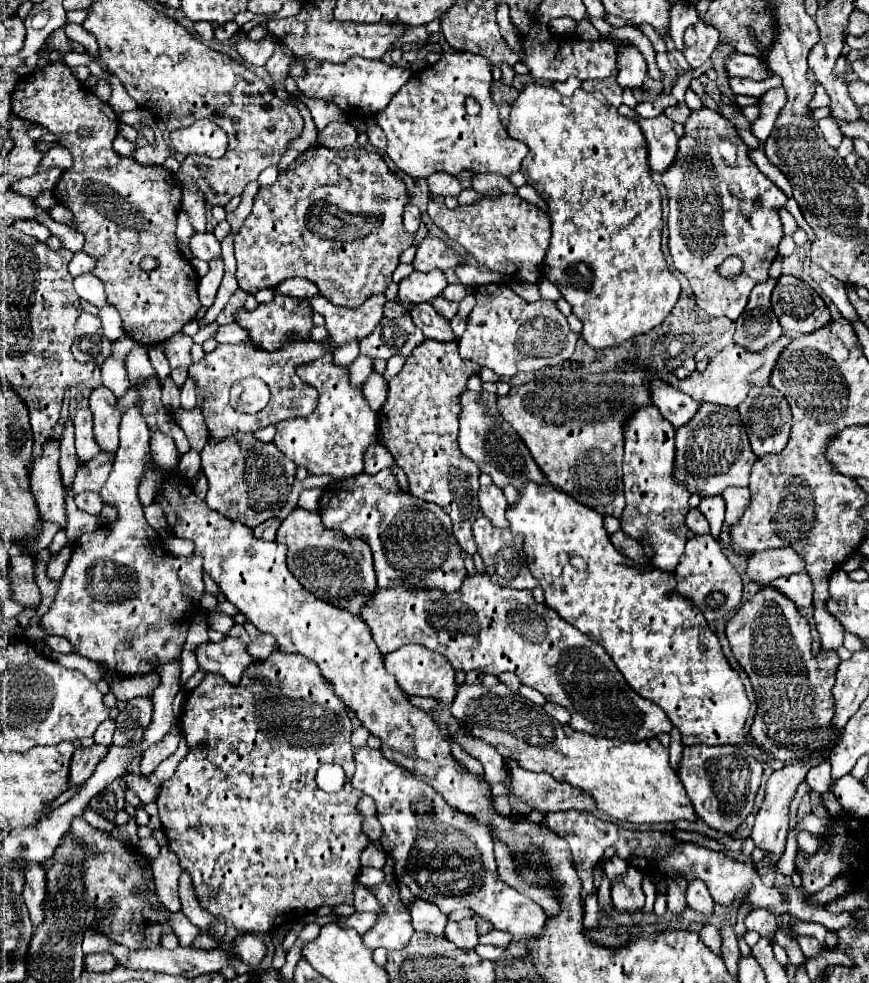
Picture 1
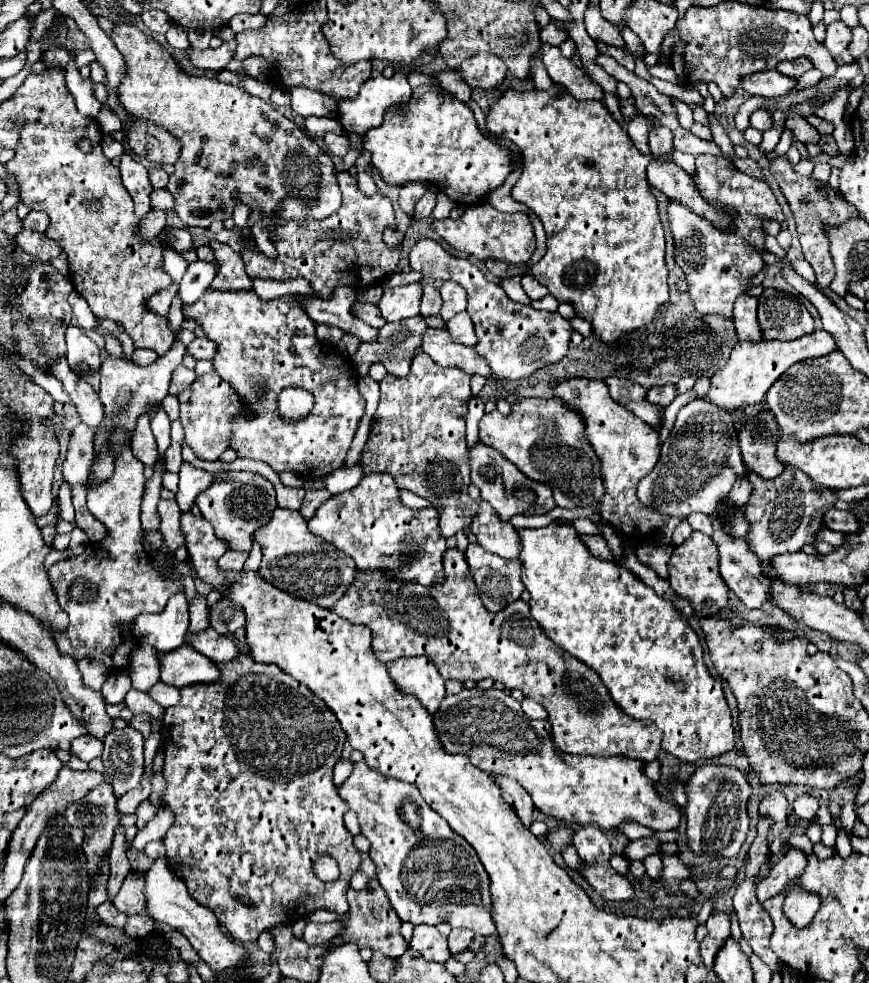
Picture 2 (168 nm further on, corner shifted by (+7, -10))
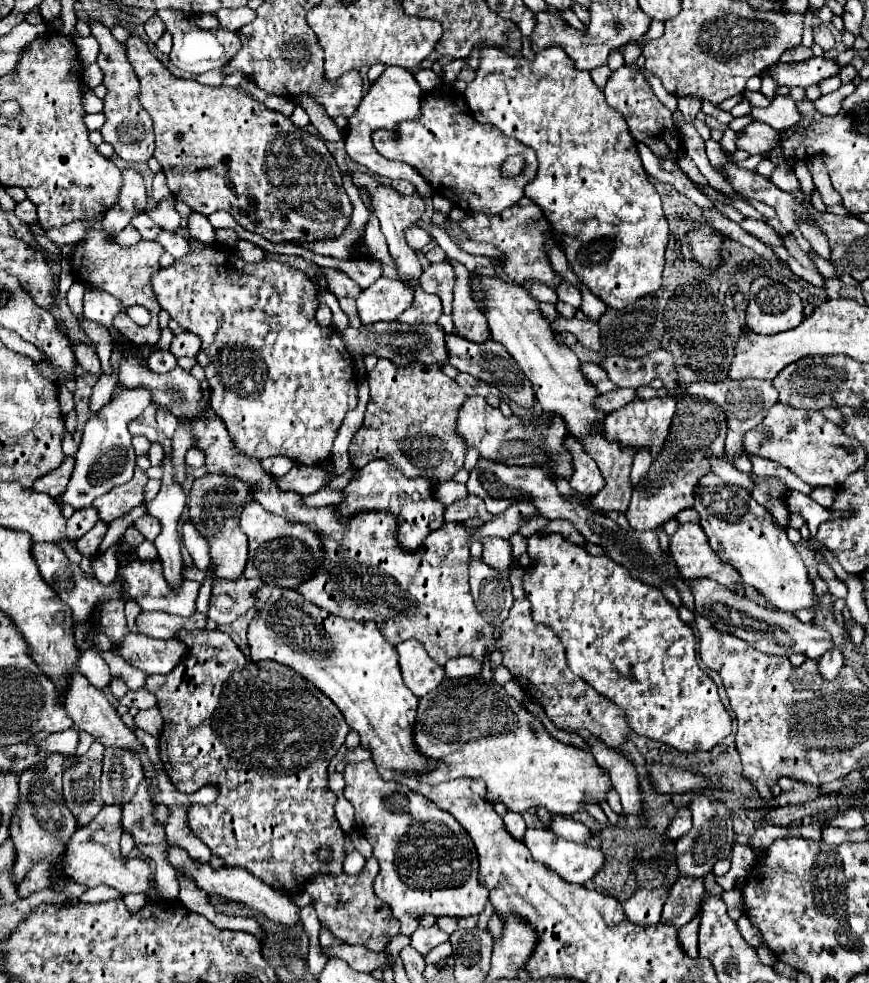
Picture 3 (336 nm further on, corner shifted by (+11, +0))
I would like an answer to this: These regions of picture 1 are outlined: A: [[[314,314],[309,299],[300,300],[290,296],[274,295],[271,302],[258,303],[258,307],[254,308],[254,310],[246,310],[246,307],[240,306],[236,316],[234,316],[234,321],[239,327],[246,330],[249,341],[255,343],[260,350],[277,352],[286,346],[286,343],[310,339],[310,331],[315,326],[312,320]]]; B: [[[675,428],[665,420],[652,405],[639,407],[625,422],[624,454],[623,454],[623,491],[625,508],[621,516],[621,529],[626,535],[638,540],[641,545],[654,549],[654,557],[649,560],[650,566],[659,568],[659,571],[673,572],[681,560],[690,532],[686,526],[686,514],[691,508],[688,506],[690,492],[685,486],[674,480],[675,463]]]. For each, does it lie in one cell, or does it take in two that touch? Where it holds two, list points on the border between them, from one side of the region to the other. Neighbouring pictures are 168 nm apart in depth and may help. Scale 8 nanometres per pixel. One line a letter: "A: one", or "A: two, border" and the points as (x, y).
A: one
B: one

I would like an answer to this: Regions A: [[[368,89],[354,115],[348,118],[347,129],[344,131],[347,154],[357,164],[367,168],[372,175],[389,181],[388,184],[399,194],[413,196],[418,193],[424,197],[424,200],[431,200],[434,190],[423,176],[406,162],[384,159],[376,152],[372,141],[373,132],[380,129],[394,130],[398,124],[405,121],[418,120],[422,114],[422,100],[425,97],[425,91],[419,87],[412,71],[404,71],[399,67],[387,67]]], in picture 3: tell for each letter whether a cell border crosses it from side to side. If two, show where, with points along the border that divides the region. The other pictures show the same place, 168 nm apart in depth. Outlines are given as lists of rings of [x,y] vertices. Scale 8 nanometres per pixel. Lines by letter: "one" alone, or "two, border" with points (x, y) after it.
A: two, border (389, 181), (393, 178), (405, 178), (414, 186), (417, 192)

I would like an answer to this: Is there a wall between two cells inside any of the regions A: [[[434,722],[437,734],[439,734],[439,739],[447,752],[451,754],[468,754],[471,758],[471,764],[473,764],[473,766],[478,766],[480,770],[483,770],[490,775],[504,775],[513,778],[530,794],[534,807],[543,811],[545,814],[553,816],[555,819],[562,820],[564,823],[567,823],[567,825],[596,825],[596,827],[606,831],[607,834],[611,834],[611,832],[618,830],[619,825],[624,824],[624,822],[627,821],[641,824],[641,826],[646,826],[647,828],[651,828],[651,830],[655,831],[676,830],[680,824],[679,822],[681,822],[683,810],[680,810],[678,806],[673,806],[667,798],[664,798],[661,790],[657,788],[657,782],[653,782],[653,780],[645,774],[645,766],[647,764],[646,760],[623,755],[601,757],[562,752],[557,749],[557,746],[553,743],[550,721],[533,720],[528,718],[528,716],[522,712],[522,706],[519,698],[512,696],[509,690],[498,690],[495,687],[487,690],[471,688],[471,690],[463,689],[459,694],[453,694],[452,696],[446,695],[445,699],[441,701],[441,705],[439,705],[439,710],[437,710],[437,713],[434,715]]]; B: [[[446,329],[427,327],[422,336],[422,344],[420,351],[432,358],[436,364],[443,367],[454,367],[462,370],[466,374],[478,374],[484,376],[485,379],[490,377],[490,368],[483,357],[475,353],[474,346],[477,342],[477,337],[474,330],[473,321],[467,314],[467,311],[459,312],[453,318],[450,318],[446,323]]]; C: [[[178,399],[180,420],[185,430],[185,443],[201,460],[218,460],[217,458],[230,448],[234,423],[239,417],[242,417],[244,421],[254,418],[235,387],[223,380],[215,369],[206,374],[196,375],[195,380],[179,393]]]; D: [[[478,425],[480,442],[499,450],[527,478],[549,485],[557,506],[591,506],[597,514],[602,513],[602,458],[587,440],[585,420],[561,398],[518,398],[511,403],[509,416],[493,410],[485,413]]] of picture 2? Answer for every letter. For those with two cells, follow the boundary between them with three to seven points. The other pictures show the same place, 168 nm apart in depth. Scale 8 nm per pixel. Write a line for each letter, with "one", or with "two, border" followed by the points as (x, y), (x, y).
A: one
B: two, border (447, 329), (447, 332), (456, 342), (473, 347)
C: one
D: one

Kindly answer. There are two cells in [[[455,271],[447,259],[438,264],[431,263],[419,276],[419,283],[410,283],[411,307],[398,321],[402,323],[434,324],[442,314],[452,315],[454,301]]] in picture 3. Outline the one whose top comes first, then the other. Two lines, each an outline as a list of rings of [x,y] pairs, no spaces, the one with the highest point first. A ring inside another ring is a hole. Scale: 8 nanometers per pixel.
[[[448,259],[438,264],[429,264],[420,273],[419,283],[424,292],[435,294],[441,299],[443,314],[452,315],[455,271],[453,271],[453,265],[451,265]]]
[[[410,283],[409,287],[412,289],[412,304],[399,316],[398,321],[410,325],[438,322],[439,316],[443,314],[441,299],[435,294],[424,292],[420,283]]]

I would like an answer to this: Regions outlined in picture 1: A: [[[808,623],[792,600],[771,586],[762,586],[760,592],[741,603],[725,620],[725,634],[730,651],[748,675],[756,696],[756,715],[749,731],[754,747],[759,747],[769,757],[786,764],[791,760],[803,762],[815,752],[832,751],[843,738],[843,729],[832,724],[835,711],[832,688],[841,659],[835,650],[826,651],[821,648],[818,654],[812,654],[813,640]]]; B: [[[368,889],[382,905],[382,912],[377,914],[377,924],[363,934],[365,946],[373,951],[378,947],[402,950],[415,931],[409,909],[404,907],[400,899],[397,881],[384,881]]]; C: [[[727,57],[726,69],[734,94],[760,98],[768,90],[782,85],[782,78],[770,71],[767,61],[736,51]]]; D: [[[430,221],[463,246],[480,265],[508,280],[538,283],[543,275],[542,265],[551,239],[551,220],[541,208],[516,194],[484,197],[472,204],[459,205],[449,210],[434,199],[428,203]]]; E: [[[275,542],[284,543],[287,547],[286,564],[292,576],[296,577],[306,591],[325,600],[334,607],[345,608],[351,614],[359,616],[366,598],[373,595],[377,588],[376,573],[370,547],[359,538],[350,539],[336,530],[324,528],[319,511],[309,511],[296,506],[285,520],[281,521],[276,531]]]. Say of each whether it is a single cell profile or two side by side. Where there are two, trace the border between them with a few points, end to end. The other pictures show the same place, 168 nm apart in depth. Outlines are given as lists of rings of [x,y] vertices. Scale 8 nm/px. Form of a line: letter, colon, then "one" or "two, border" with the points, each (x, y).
A: one
B: one
C: two, border (771, 72), (762, 80), (736, 75), (731, 77)
D: one
E: one

